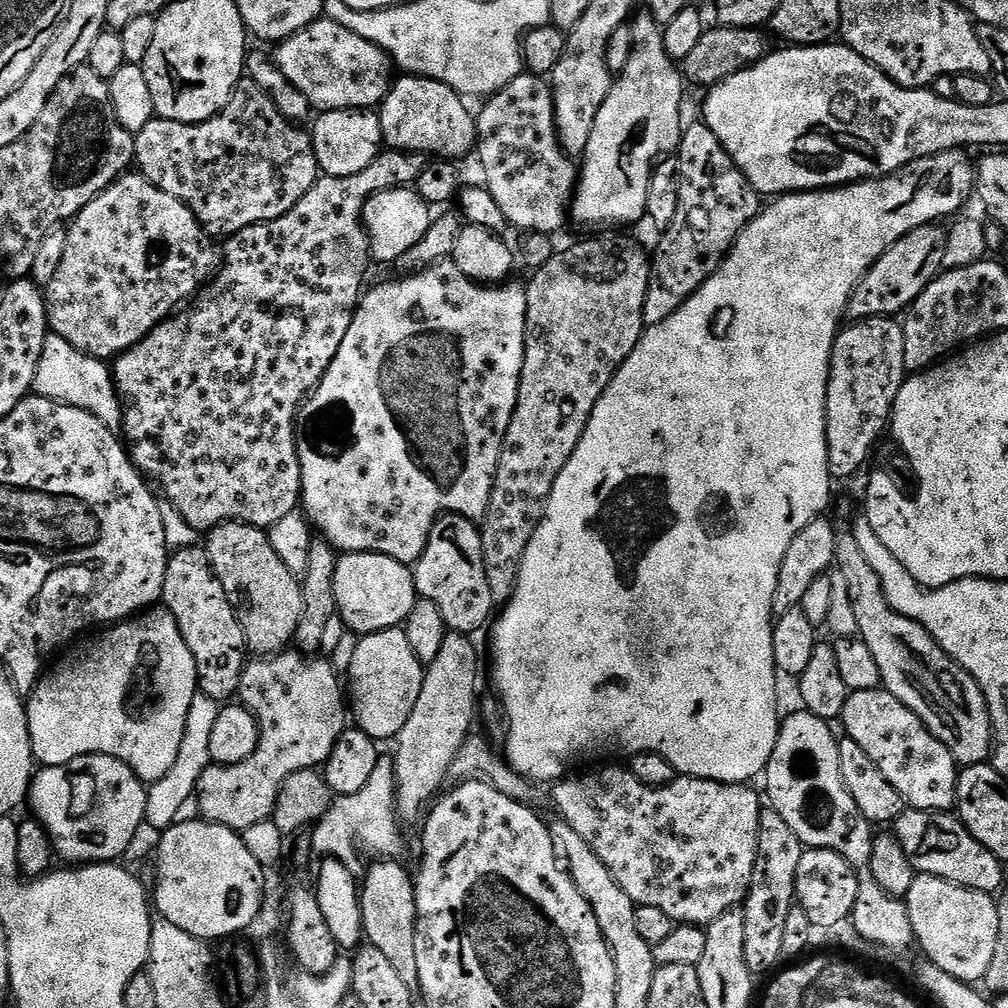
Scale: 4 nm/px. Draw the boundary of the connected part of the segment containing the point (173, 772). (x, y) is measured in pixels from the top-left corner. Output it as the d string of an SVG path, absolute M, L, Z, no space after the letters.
M197 691L194 702L190 702L190 714L186 714L186 734L182 736L182 747L178 750L178 758L174 766L170 766L168 773L162 779L155 781L148 788L146 798L145 825L150 829L157 828L162 834L181 819L180 811L195 797L196 787L202 774L212 763L210 758L210 738L214 738L214 725L218 722L221 701L210 698L206 693Z

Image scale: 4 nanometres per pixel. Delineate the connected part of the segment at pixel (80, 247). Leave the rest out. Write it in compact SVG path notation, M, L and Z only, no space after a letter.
M139 174L119 176L102 194L98 194L98 198L94 198L94 202L90 202L70 221L67 230L66 255L62 257L62 262L54 273L54 278L46 286L48 326L55 335L66 338L66 342L70 342L70 346L77 348L82 354L93 356L95 360L115 361L116 357L121 356L123 352L130 350L138 342L142 342L142 338L149 336L181 305L191 301L197 295L198 290L203 289L222 267L222 252L217 241L209 236L205 228L198 222L198 218L194 218L192 211L178 198L174 198L174 194L166 194L166 190L158 190L158 186L154 186L154 182L150 182Z

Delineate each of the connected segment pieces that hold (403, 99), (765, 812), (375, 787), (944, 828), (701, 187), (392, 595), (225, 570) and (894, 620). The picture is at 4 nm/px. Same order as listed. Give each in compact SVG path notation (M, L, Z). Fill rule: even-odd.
M404 74L389 88L386 98L378 106L378 115L384 144L397 152L419 152L428 158L443 158L453 162L459 161L468 151L478 144L476 134L476 116L467 108L465 97L437 80L429 80L427 76Z
M770 806L761 807L758 822L758 850L754 862L754 878L743 902L746 918L746 966L753 974L768 972L786 956L786 918L792 916L796 904L798 862L802 862L804 843L790 830L789 824Z
M382 758L374 768L374 775L358 794L336 796L332 808L311 831L314 848L321 857L342 861L357 874L375 860L399 857L404 848L404 836L400 833L402 821L396 810L396 770L393 761Z
M905 807L904 813L894 822L894 835L898 842L902 842L902 850L906 850L906 858L910 858L910 866L917 874L937 876L943 880L954 882L963 888L969 888L975 892L996 894L996 891L1004 884L1005 861L999 860L952 812L923 812L917 808Z
M697 122L689 128L687 125L681 131L678 159L682 166L682 194L678 214L674 222L670 222L670 226L663 229L661 236L664 237L661 238L656 252L654 248L650 256L652 273L644 303L644 323L650 328L666 322L666 318L670 318L674 310L681 308L720 269L720 264L740 236L740 231L762 210L760 193L754 190L746 174L738 170L738 166L732 161L722 142L718 142L714 130L710 130L708 124Z
M350 552L336 561L334 598L337 613L344 620L349 633L360 632L361 637L387 628L398 628L414 610L416 601L416 577L407 564L398 562L386 554Z
M219 524L207 533L206 551L222 590L226 590L226 598L230 598L230 606L236 611L247 651L257 657L285 651L295 641L298 618L302 618L301 581L274 554L267 531L253 524Z
M841 531L836 538L836 562L835 571L846 581L846 590L850 594L850 606L854 606L854 618L858 618L858 635L860 639L870 646L870 651L874 654L874 659L878 661L878 672L880 682L884 691L894 694L950 750L950 754L955 758L957 765L967 766L970 764L983 764L991 757L994 735L992 732L992 719L986 698L978 686L978 682L967 672L961 664L938 642L929 632L918 622L898 614L886 602L886 594L882 590L882 582L878 574L870 567L870 561L866 554L858 546L858 538L851 531Z

